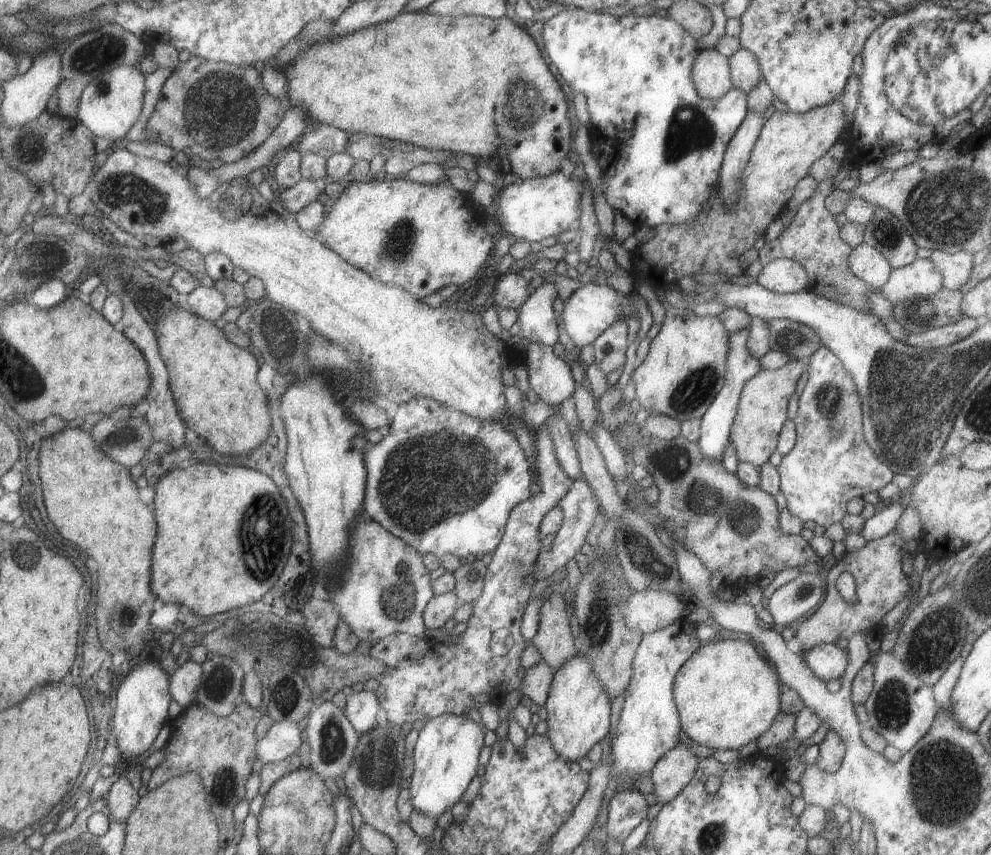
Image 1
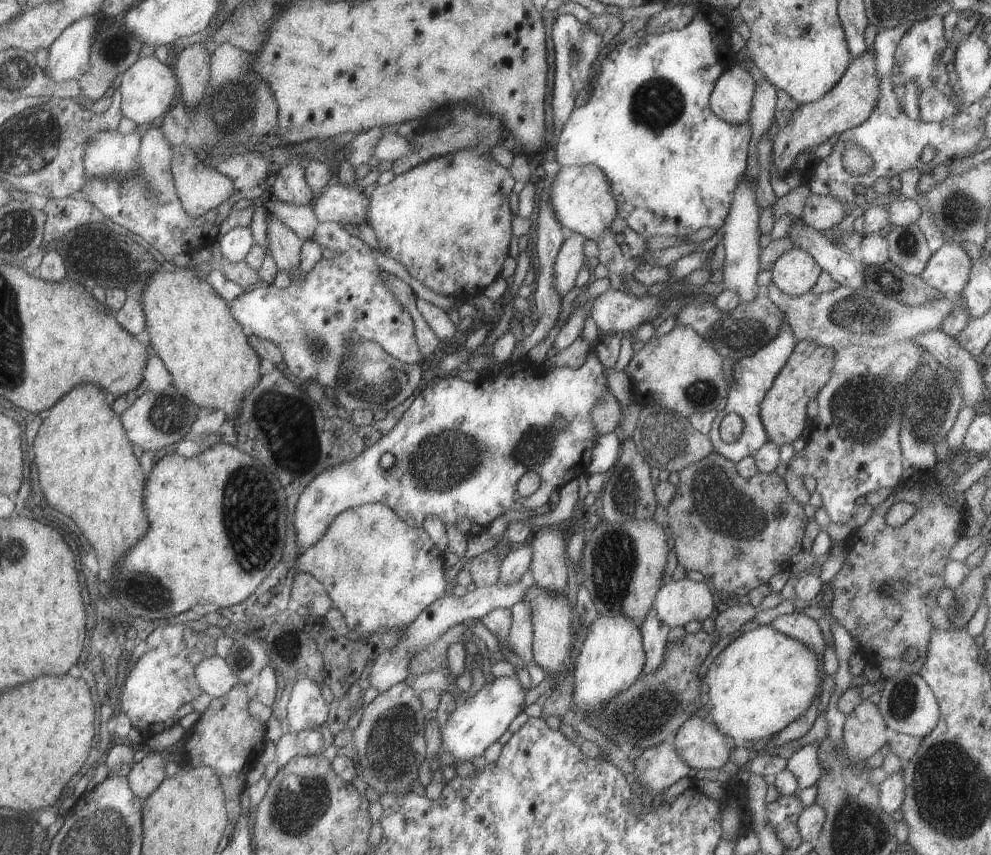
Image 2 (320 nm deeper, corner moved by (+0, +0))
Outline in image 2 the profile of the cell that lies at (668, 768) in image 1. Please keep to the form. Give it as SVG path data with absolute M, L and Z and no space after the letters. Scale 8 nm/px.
M695 715L677 729L672 743L678 755L695 770L721 768L738 744L718 731L710 718Z

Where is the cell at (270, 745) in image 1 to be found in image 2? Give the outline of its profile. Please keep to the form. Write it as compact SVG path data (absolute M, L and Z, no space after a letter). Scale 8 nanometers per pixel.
M310 677L298 678L286 705L288 732L299 732L325 723L328 704L323 701L320 686Z

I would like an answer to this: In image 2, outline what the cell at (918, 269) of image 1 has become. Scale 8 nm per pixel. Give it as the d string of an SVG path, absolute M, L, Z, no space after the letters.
M943 242L930 256L919 276L943 296L959 297L967 282L972 262L963 246Z

